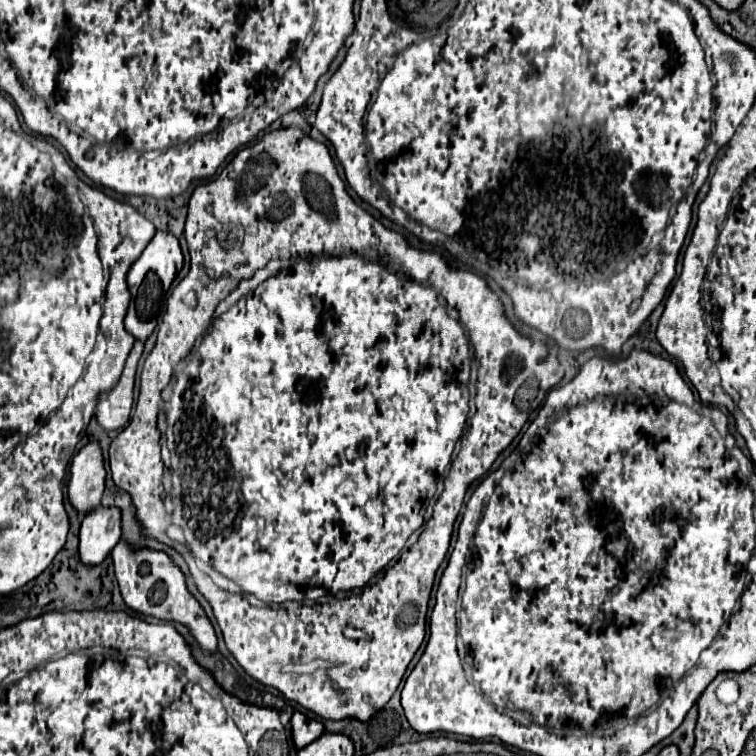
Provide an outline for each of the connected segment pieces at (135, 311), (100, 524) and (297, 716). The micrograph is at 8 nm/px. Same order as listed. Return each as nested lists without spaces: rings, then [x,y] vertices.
[[[156,231],[156,235],[146,245],[146,249],[138,257],[138,261],[130,267],[128,279],[126,279],[130,295],[132,295],[130,309],[128,309],[128,315],[126,315],[126,329],[136,339],[146,341],[148,335],[158,325],[158,317],[160,317],[160,313],[164,309],[166,295],[168,295],[170,285],[172,285],[172,281],[176,277],[176,271],[180,271],[180,269],[182,269],[182,249],[180,249],[178,239],[168,231]]]
[[[98,507],[80,525],[80,561],[86,567],[100,565],[120,541],[120,511]]]
[[[294,713],[294,717],[292,717],[292,741],[294,741],[296,749],[310,745],[320,735],[322,735],[322,723],[312,721],[312,719],[304,717],[302,713]]]

